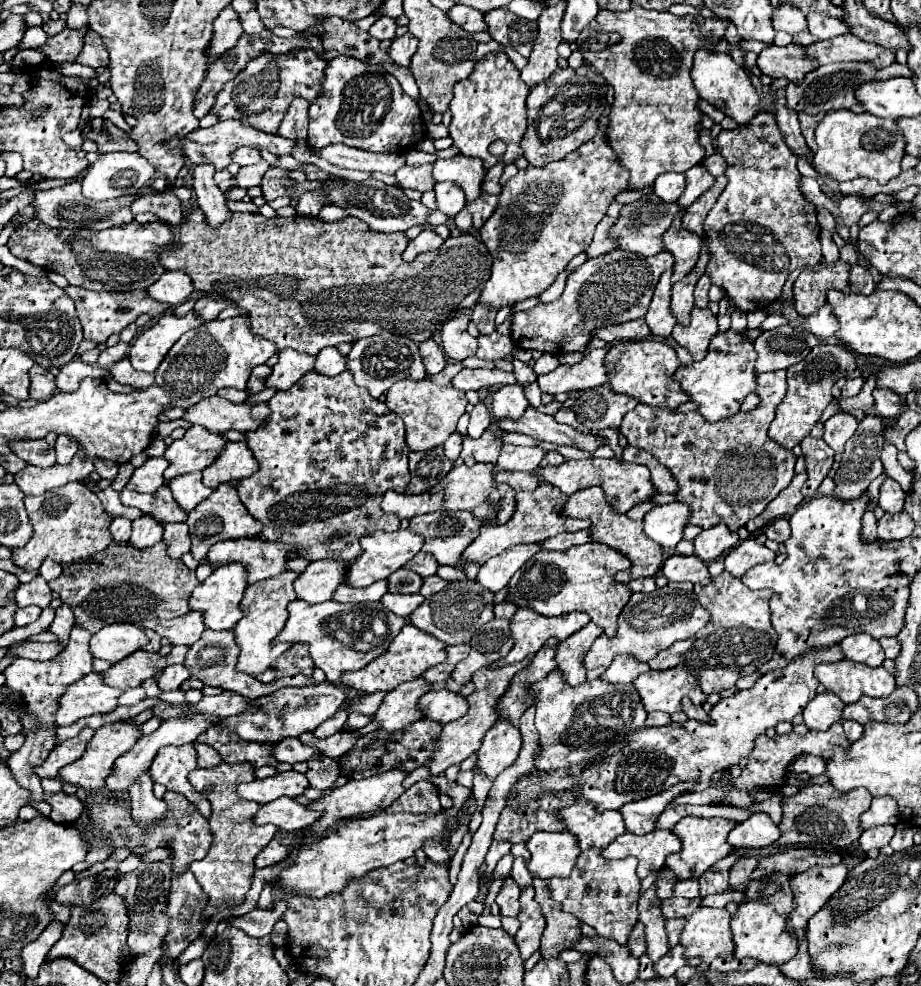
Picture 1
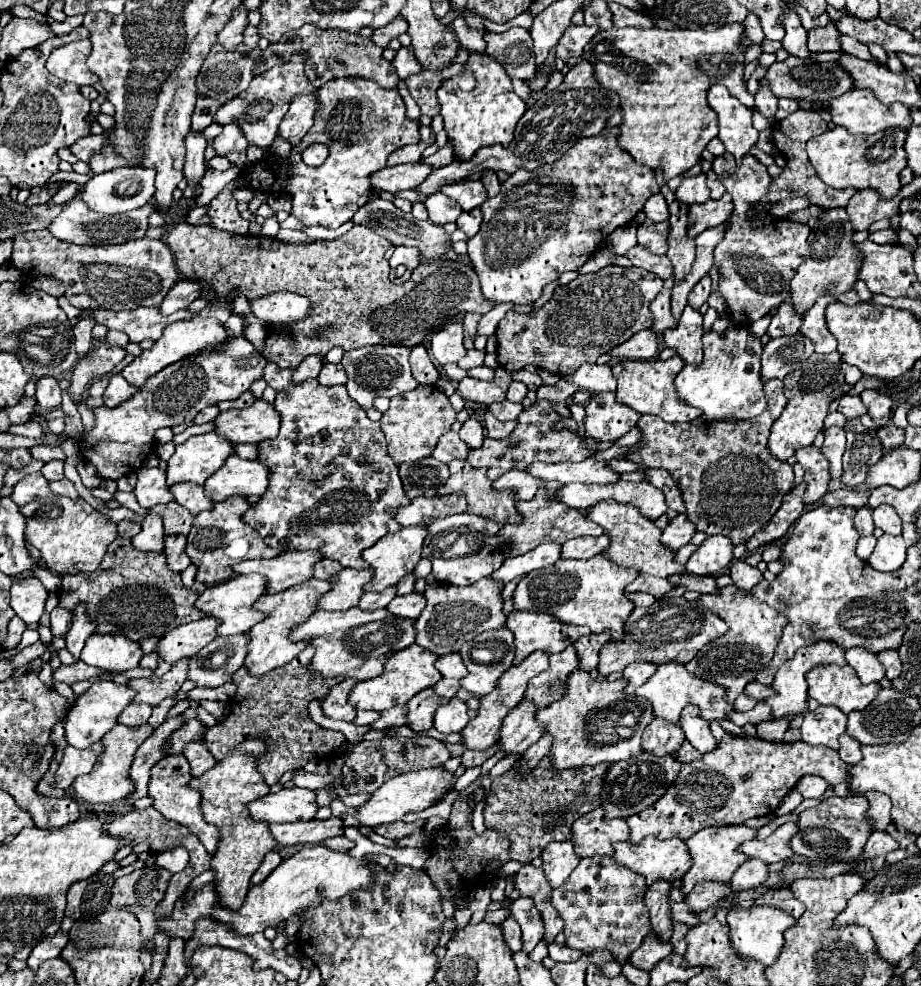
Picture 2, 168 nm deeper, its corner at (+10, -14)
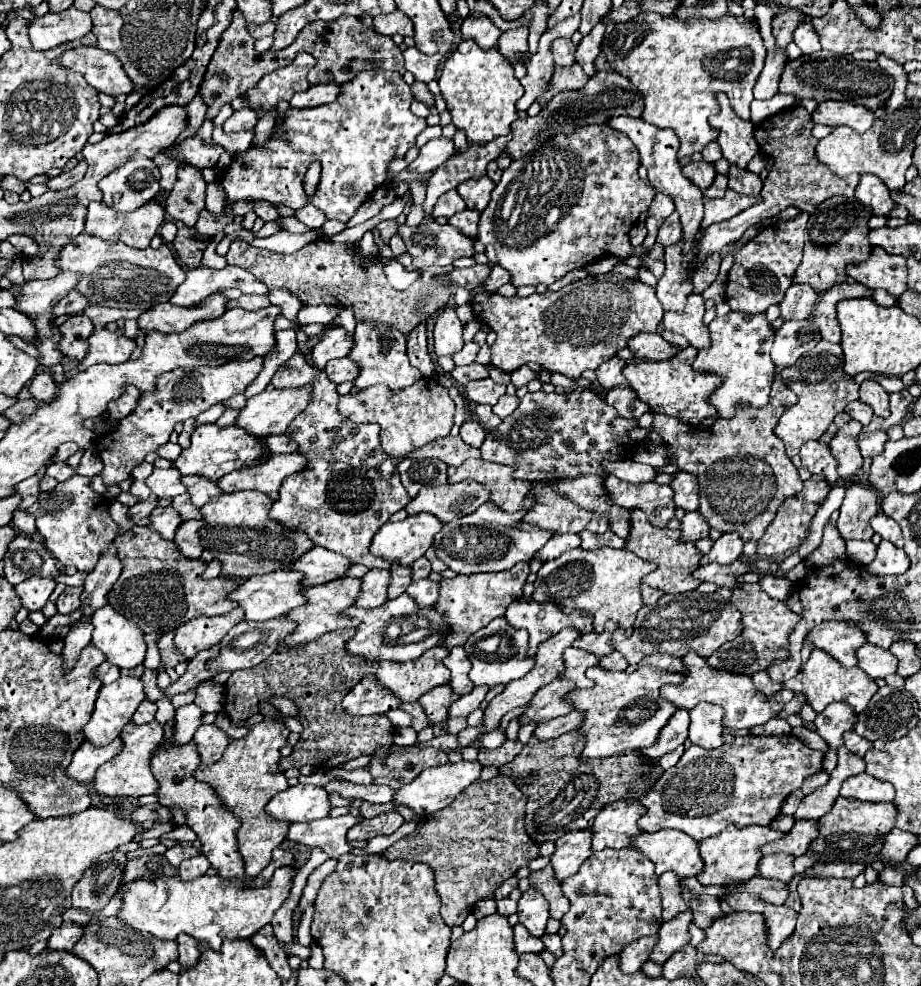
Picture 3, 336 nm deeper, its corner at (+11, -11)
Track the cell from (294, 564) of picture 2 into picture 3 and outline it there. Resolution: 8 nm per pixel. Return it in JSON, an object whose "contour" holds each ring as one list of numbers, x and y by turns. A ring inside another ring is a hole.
{"contour":[[315,546,293,564,293,570,299,570,305,574,307,586,319,586,345,576,351,564,353,562,345,560,345,556,329,552,327,548]]}

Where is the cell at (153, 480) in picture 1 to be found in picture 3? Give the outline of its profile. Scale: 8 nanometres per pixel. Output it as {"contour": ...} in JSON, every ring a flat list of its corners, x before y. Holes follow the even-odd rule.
{"contour":[[155,468,145,482,151,488,151,492,155,492,159,498,175,498,187,492,187,488,181,484,181,474,175,468,169,470]]}

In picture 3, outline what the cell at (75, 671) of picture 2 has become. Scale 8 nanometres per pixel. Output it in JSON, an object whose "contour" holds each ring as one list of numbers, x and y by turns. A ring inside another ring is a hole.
{"contour":[[103,662,97,670,97,676,99,680,103,680,103,684,109,684,109,682,115,682,119,678,119,668,109,664,109,662]]}

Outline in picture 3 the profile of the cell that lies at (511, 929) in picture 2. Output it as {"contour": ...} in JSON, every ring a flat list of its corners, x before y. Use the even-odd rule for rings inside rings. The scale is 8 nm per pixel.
{"contour":[[517,924,513,930,515,930,515,948,519,954,527,954,527,952,539,954,545,950,545,944,541,942,541,938,529,936,529,932,521,924]]}

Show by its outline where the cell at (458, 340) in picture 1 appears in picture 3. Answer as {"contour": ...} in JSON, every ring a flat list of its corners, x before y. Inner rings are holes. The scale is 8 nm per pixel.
{"contour":[[445,306,435,322,433,338,435,338,435,354,437,356,453,356,463,348,463,338,461,338,463,324,455,314,453,306]]}

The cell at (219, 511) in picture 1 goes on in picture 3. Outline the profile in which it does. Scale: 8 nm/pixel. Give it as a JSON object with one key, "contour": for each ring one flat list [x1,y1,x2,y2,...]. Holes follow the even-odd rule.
{"contour":[[235,492,221,494,201,508,207,526,201,528,201,544,221,564,223,576,245,580,253,574,265,574,273,570,289,570,289,566,309,552,315,544,295,528,281,528,277,520,269,520,269,508,273,500,261,492]]}

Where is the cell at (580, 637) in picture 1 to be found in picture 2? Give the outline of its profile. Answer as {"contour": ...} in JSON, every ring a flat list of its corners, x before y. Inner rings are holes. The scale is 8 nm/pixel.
{"contour":[[608,631,598,633,598,635,586,635,586,637,578,639,574,643,574,649,578,653,578,661,580,661,578,669,590,673,598,665,598,651,606,641,610,641,610,633]]}

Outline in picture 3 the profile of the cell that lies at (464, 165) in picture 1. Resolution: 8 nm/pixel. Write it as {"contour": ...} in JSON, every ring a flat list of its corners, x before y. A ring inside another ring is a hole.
{"contour":[[487,176,483,178,477,178,477,180,467,180,463,182,457,192,461,194,461,198,465,200,467,208,473,208,473,210,479,210,483,212,491,200,491,190,495,188,495,182,489,180]]}

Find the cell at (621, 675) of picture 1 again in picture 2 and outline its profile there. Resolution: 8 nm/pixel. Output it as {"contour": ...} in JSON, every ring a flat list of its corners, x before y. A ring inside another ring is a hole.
{"contour":[[632,663,632,665,628,665,624,669,624,675,622,675,622,679,626,679,626,683,628,683,626,693,628,695,634,693,634,689,640,687,642,683,646,683,654,675,654,671,656,671,656,665,652,665,652,663]]}

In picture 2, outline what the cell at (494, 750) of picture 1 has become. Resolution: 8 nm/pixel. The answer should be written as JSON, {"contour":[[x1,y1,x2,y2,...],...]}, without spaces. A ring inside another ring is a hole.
{"contour":[[524,699,522,703,518,703,518,707,514,707,514,711,510,711,510,715,506,715,500,729,498,751,504,751,508,755,522,755,542,737,544,729,534,721,534,713,534,703]]}

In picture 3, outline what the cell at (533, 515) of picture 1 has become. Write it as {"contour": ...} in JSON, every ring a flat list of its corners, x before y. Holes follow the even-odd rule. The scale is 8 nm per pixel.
{"contour":[[549,486,537,488,535,502,527,510,523,522,533,522,535,526,551,530,555,534,579,534,583,530,603,534,609,530,609,520,605,514,583,510,577,504,565,500,563,496,557,496]]}

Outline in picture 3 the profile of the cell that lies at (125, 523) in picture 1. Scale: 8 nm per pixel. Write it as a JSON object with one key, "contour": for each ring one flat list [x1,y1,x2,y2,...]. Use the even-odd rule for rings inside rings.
{"contour":[[151,494,147,500,143,500,143,502,135,504,133,508,129,508,131,520,133,520,133,522,139,522,141,518,149,516,149,514,153,512,153,508,155,508,155,506,159,506,159,496,153,496,153,494]]}

